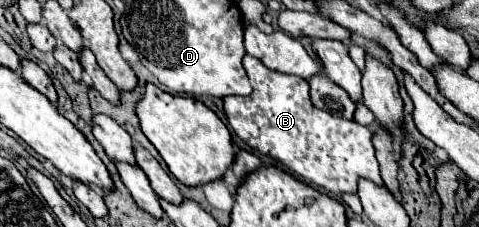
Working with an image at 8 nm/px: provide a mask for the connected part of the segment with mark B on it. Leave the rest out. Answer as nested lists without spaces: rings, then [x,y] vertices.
[[[252,55],[244,57],[244,69],[250,77],[252,93],[248,97],[226,97],[224,111],[236,135],[250,149],[272,157],[292,175],[334,197],[356,193],[362,175],[382,183],[368,127],[318,111],[310,103],[308,81],[298,75],[272,71]]]

